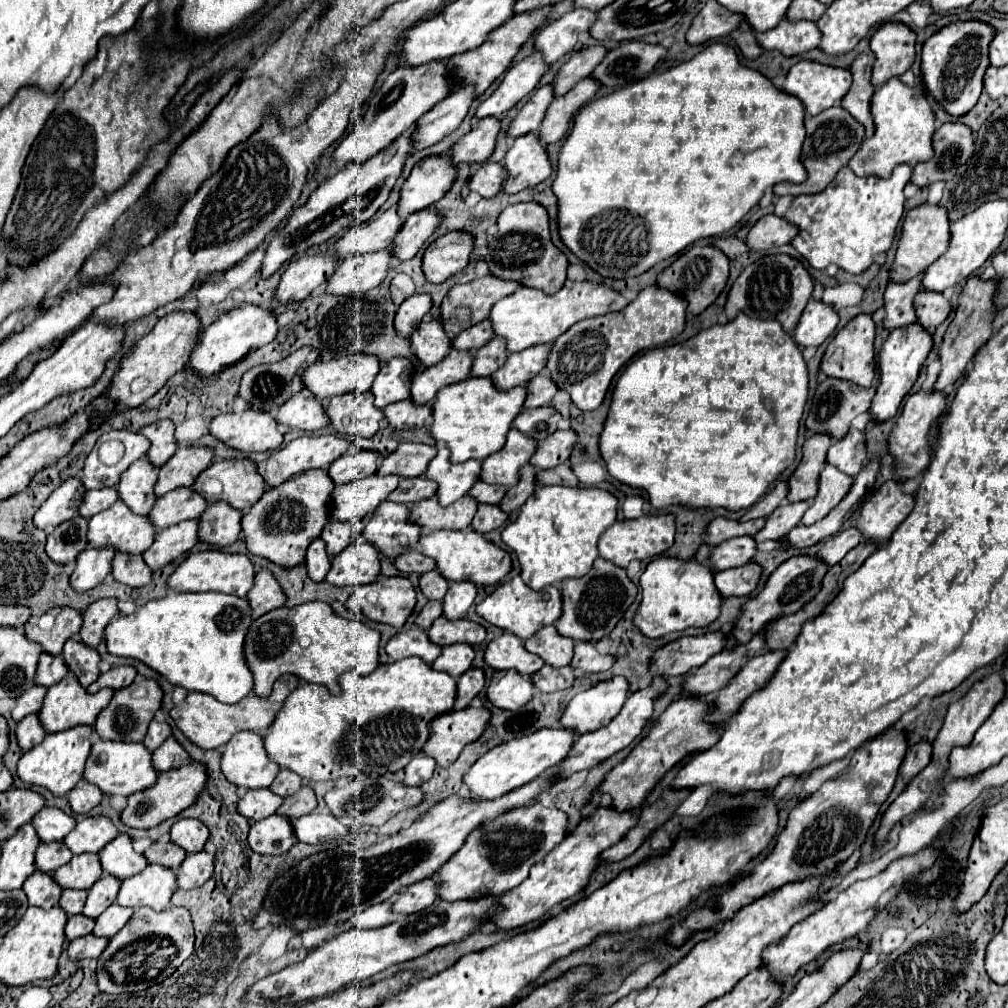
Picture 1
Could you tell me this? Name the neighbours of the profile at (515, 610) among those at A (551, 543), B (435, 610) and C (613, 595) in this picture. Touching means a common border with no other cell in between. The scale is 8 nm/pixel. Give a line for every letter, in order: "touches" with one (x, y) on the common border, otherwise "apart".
A: touches (531, 588)
B: apart
C: touches (561, 604)

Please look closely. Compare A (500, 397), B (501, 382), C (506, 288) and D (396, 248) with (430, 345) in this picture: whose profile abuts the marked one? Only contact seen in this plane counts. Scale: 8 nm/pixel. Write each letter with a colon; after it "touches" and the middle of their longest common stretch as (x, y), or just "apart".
A: apart
B: apart
C: touches (443, 328)
D: apart

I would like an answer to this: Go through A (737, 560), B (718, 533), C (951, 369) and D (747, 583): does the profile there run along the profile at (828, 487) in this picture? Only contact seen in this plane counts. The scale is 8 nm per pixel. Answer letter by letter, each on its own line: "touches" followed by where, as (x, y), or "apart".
A: apart
B: apart
C: apart
D: apart

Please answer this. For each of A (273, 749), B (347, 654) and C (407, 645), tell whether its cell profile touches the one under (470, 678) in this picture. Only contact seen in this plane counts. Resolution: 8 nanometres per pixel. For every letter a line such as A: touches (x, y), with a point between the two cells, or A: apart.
A: touches (455, 694)
B: apart
C: apart

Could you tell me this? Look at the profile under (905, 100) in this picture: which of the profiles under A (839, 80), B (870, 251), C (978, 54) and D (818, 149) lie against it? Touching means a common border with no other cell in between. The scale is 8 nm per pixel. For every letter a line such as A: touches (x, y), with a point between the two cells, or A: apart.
A: apart
B: touches (877, 176)
C: touches (924, 89)
D: touches (857, 150)

